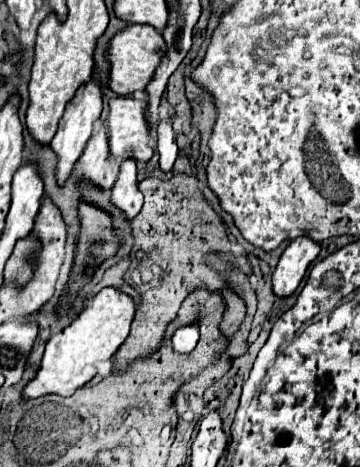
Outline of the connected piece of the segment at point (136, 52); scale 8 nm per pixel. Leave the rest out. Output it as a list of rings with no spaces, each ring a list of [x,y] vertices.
[[[129,25],[121,33],[117,33],[109,43],[109,61],[111,61],[111,79],[109,87],[119,95],[131,95],[137,89],[145,89],[147,81],[155,75],[163,53],[167,51],[167,43],[163,35],[155,31],[151,25]]]

